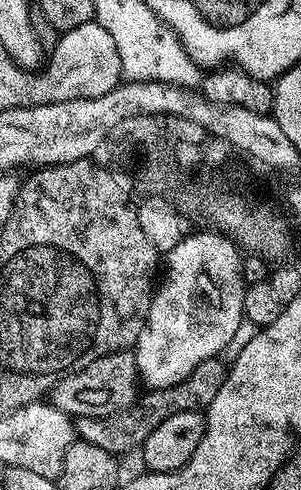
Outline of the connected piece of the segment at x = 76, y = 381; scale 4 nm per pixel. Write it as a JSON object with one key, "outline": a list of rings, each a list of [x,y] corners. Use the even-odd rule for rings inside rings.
{"outline":[[[126,349],[99,357],[90,367],[83,367],[60,379],[51,392],[51,402],[71,417],[107,417],[127,409],[136,401],[138,394],[137,356],[132,350]]]}

